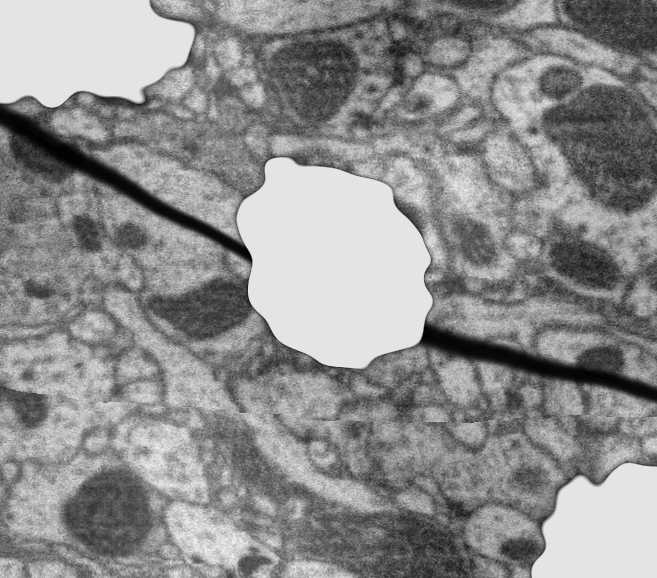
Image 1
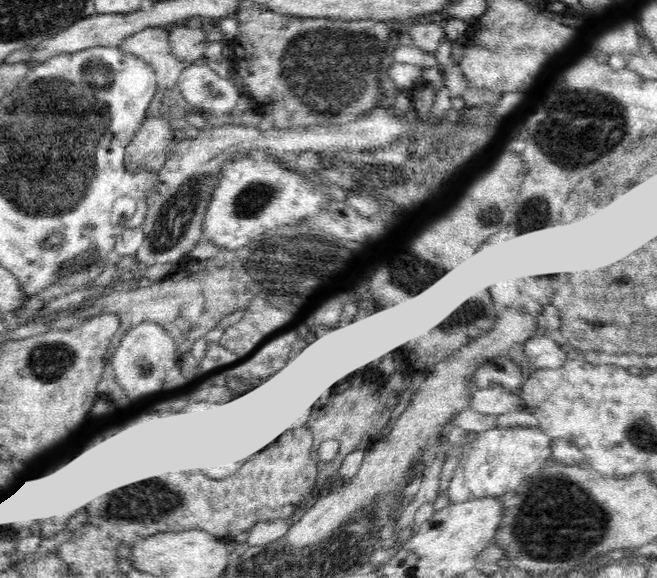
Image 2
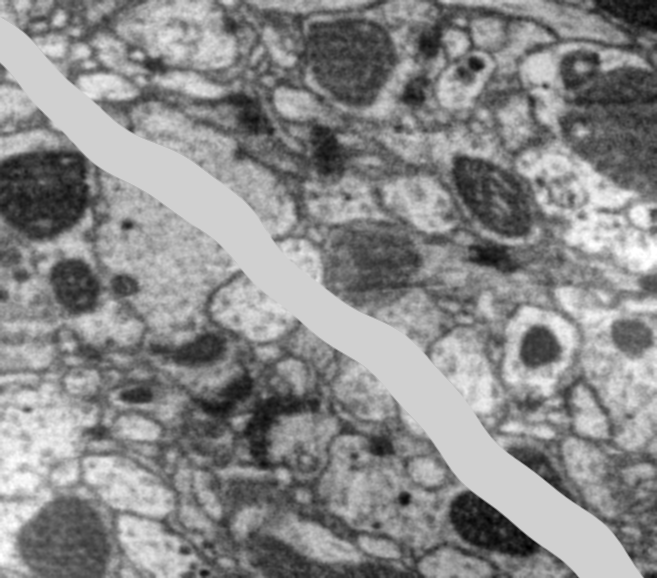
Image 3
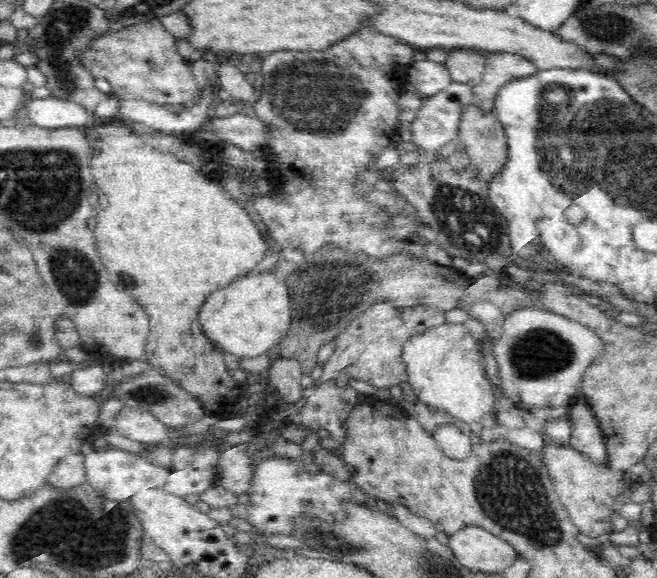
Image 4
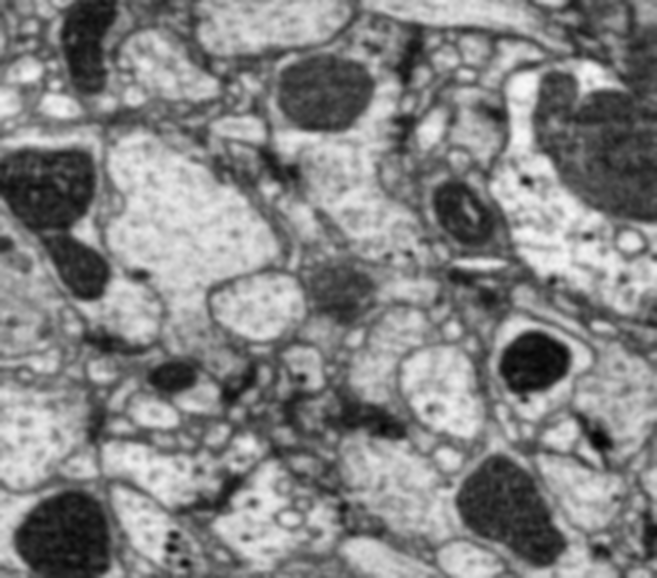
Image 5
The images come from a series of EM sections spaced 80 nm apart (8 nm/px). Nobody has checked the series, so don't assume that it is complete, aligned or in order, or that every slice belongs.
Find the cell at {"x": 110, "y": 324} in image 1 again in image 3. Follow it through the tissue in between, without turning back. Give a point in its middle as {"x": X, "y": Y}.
{"x": 85, "y": 381}

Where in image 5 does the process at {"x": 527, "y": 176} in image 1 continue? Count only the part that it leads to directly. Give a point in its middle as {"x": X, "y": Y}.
{"x": 480, "y": 121}

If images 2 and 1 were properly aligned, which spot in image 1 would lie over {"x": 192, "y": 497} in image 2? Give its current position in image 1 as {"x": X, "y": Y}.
{"x": 491, "y": 476}

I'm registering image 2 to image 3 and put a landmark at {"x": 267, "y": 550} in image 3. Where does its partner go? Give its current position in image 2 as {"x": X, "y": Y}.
{"x": 359, "y": 538}

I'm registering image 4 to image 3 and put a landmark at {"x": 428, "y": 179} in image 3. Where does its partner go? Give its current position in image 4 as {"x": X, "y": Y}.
{"x": 409, "y": 200}

